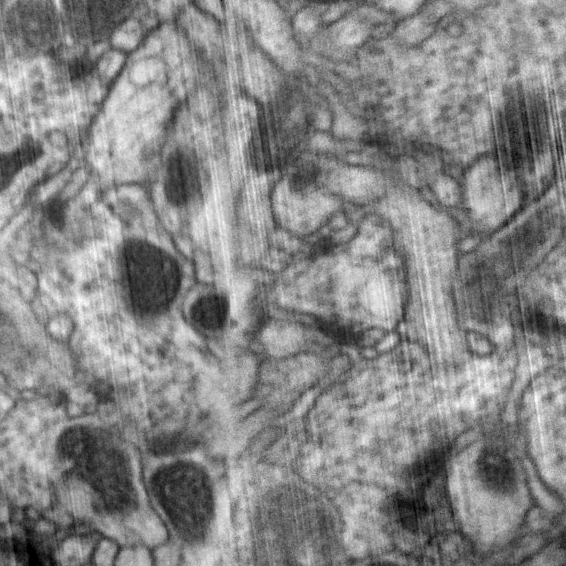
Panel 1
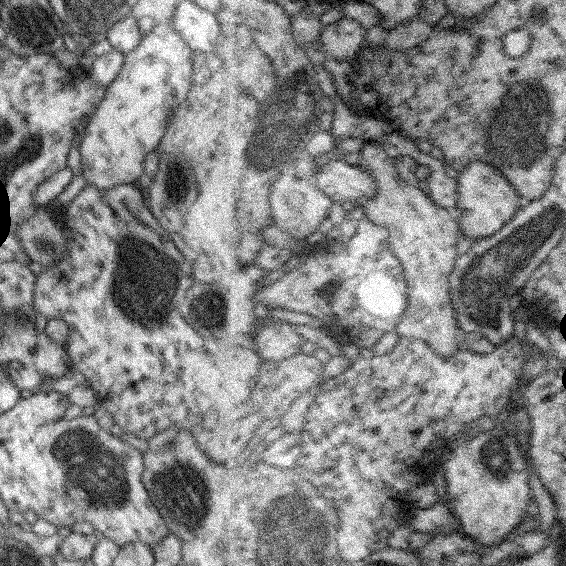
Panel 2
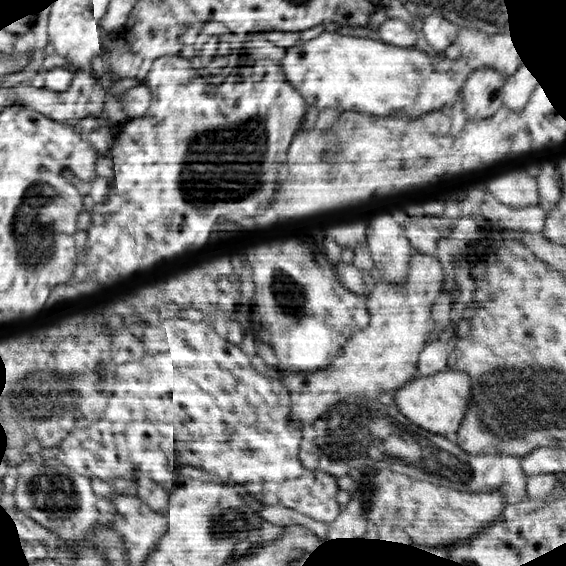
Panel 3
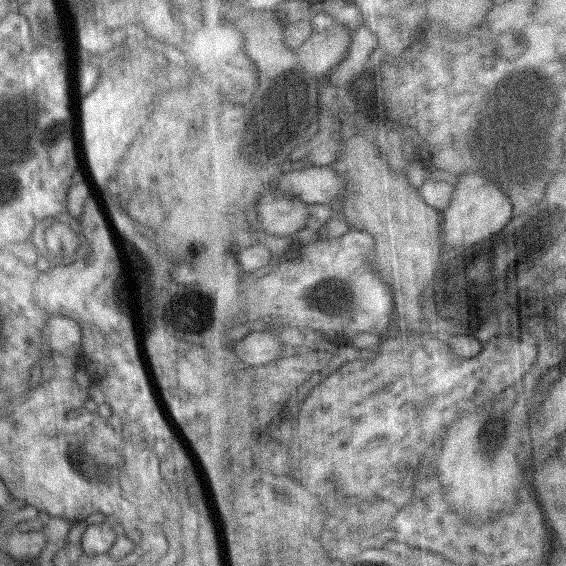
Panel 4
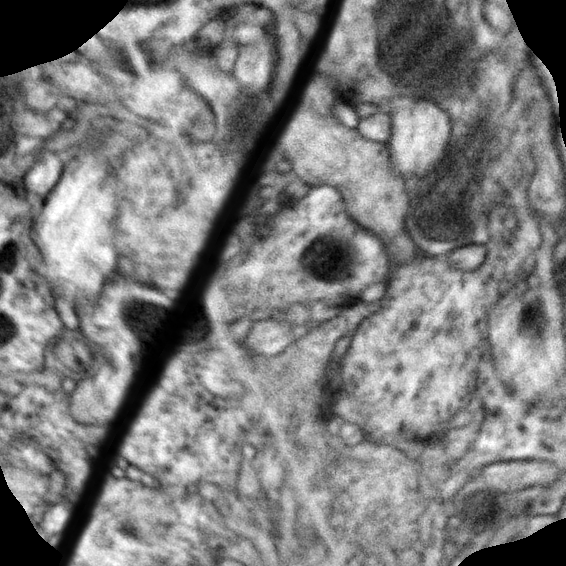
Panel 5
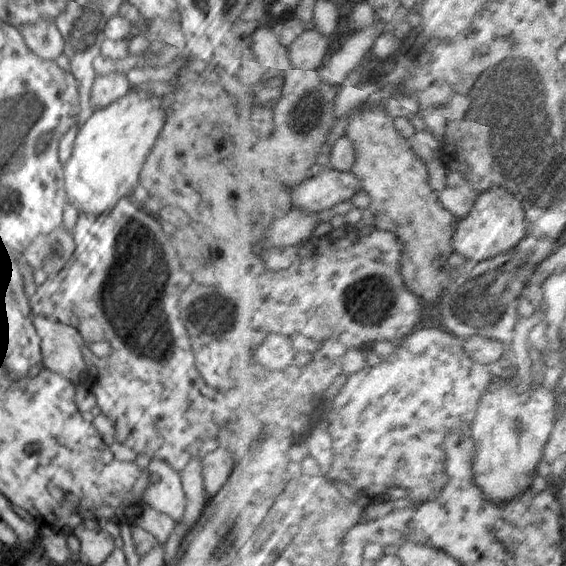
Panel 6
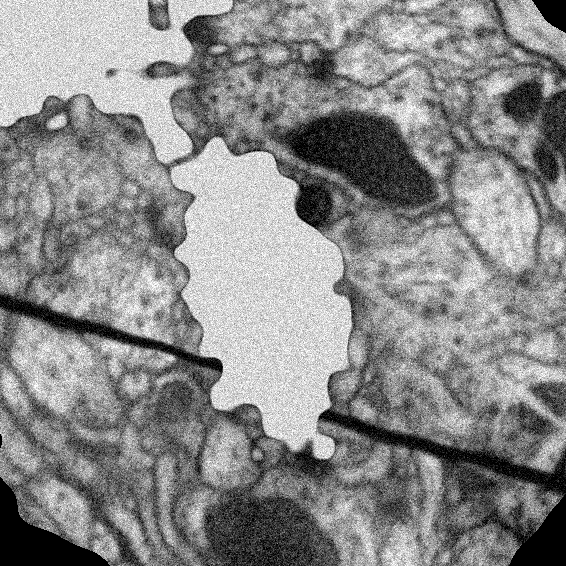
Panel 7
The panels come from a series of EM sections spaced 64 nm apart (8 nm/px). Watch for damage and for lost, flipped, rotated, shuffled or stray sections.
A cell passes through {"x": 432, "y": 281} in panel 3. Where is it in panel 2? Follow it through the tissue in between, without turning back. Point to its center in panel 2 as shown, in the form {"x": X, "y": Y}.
{"x": 425, "y": 237}

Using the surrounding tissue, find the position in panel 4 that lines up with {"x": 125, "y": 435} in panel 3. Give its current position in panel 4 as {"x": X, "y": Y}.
{"x": 345, "y": 494}

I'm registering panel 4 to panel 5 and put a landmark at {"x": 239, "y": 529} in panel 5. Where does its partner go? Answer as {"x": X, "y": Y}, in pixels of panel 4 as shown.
{"x": 172, "y": 497}

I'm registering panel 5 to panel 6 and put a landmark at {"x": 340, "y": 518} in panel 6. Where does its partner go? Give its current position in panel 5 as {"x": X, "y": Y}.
{"x": 403, "y": 470}

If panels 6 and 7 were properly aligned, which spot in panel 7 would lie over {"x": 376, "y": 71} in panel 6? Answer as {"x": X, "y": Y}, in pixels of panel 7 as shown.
{"x": 398, "y": 469}

